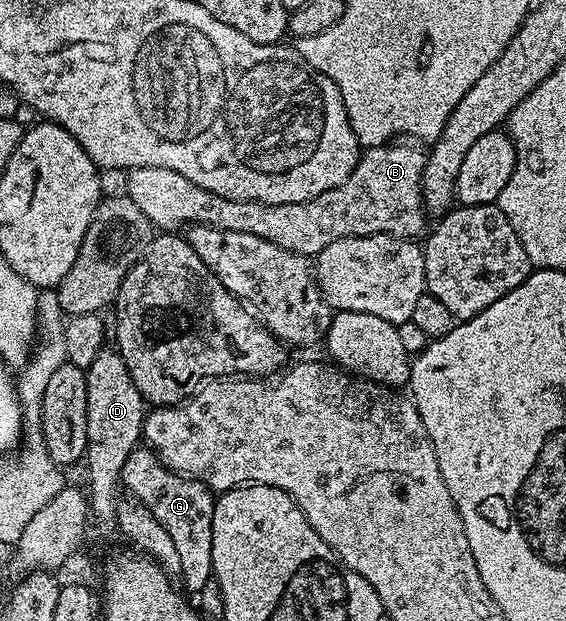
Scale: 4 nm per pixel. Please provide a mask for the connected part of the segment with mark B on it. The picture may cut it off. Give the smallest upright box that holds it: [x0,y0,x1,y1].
[126,144,426,256]

